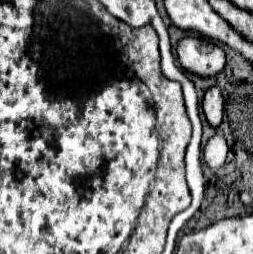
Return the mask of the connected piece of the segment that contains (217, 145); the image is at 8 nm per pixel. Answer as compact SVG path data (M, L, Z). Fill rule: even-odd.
M217 131L217 135L211 137L209 143L207 143L205 149L203 149L203 161L207 163L207 167L219 169L219 167L225 163L227 153L229 153L229 147L227 147L223 135Z

